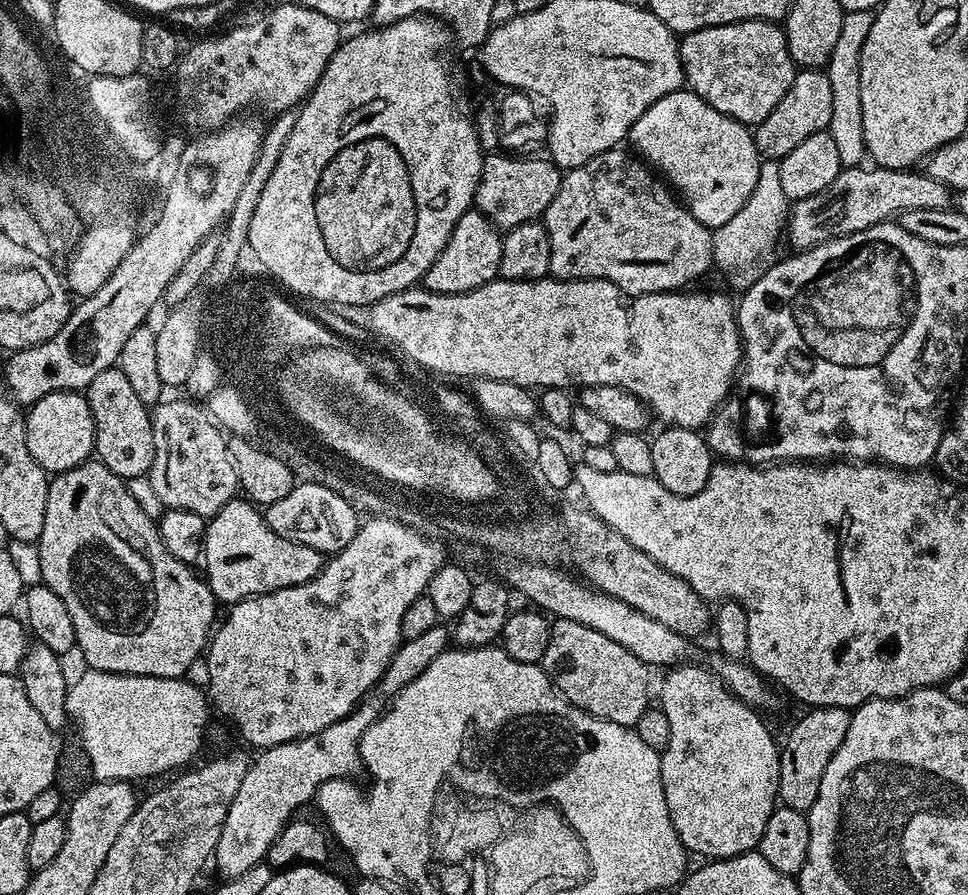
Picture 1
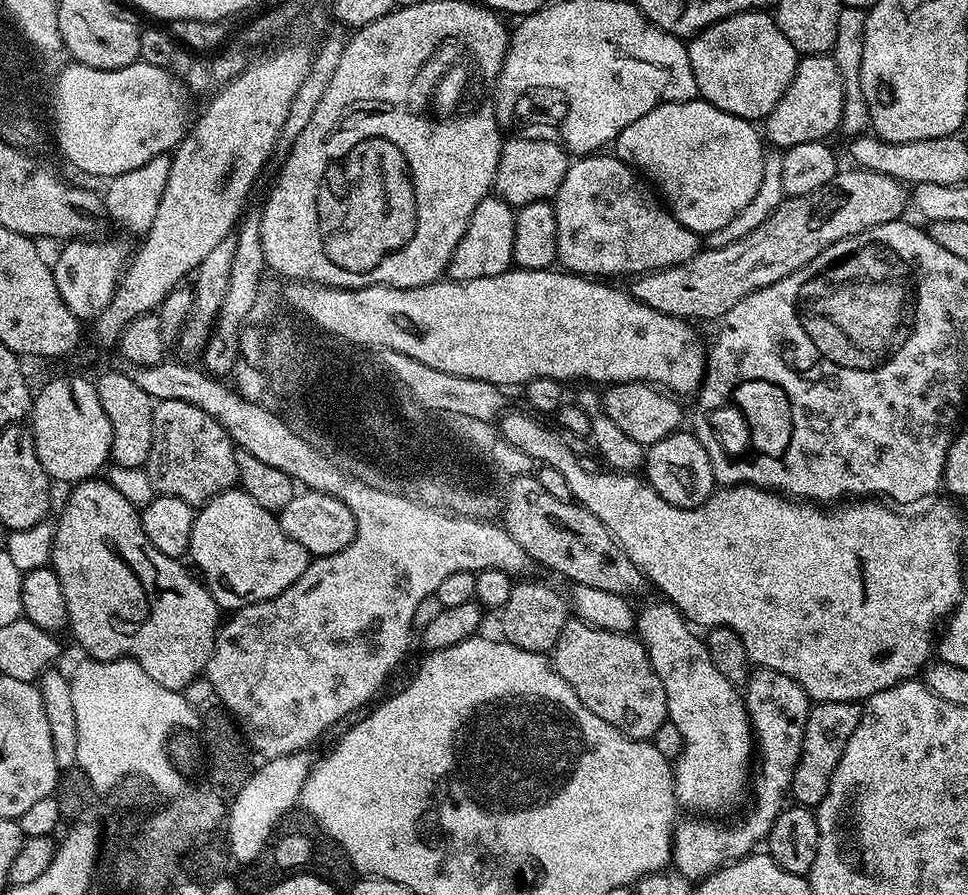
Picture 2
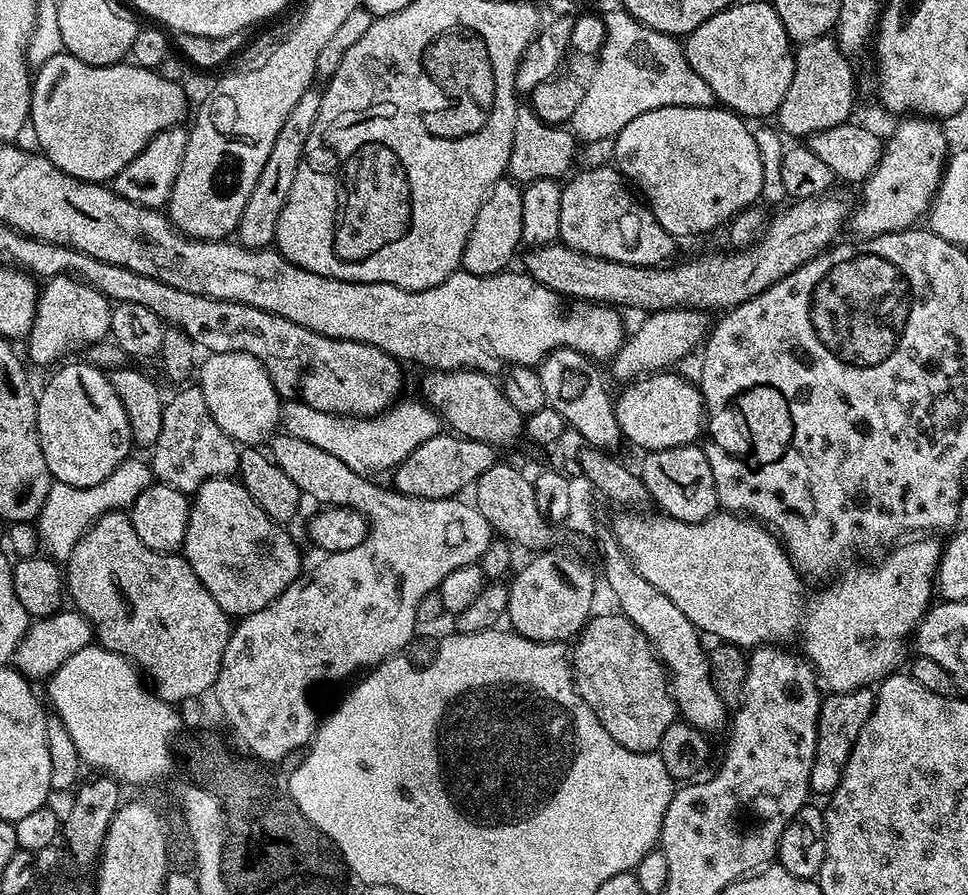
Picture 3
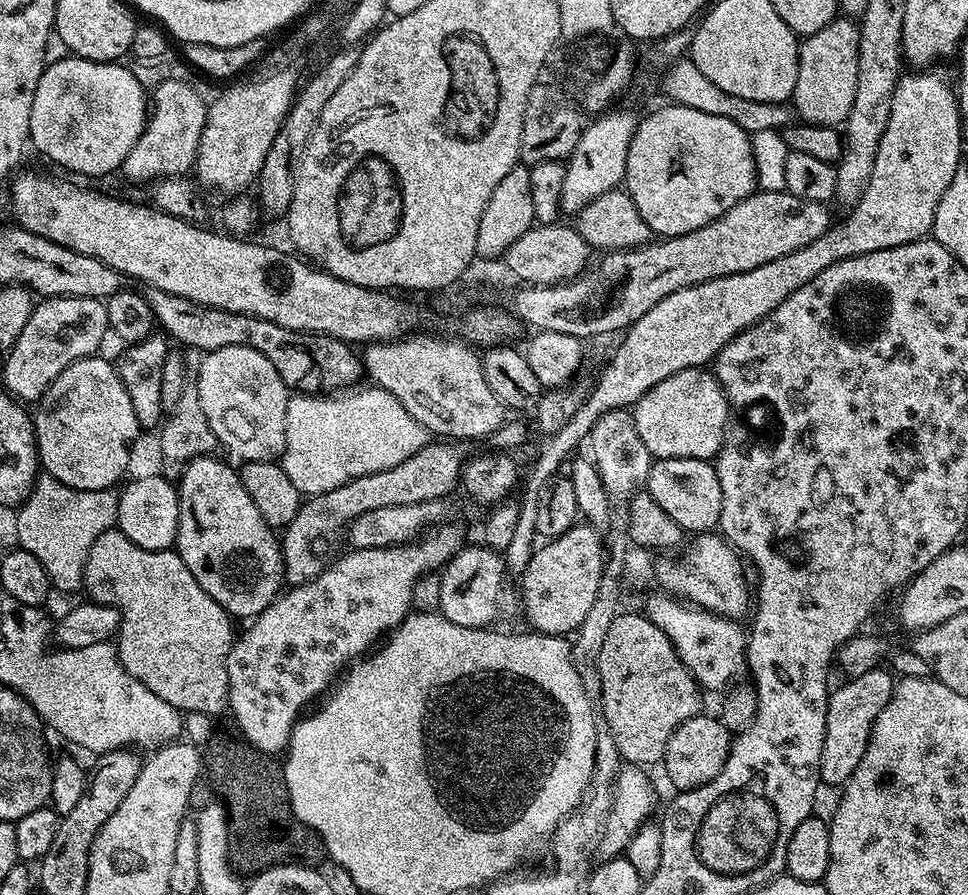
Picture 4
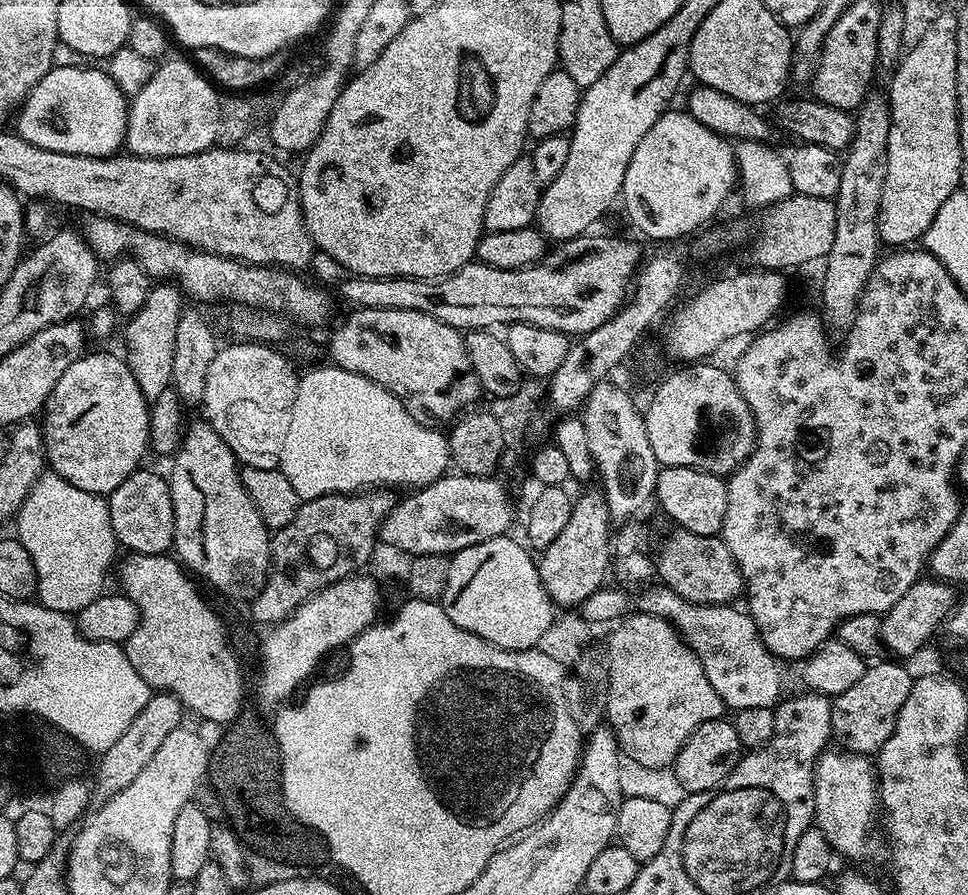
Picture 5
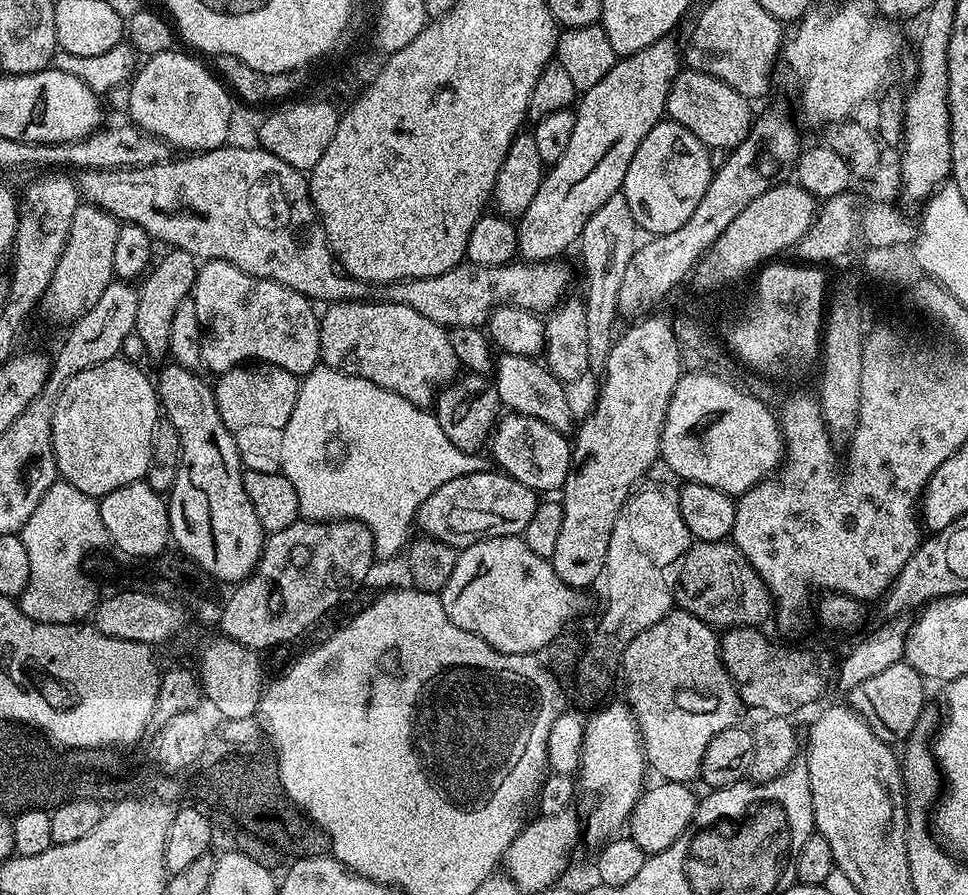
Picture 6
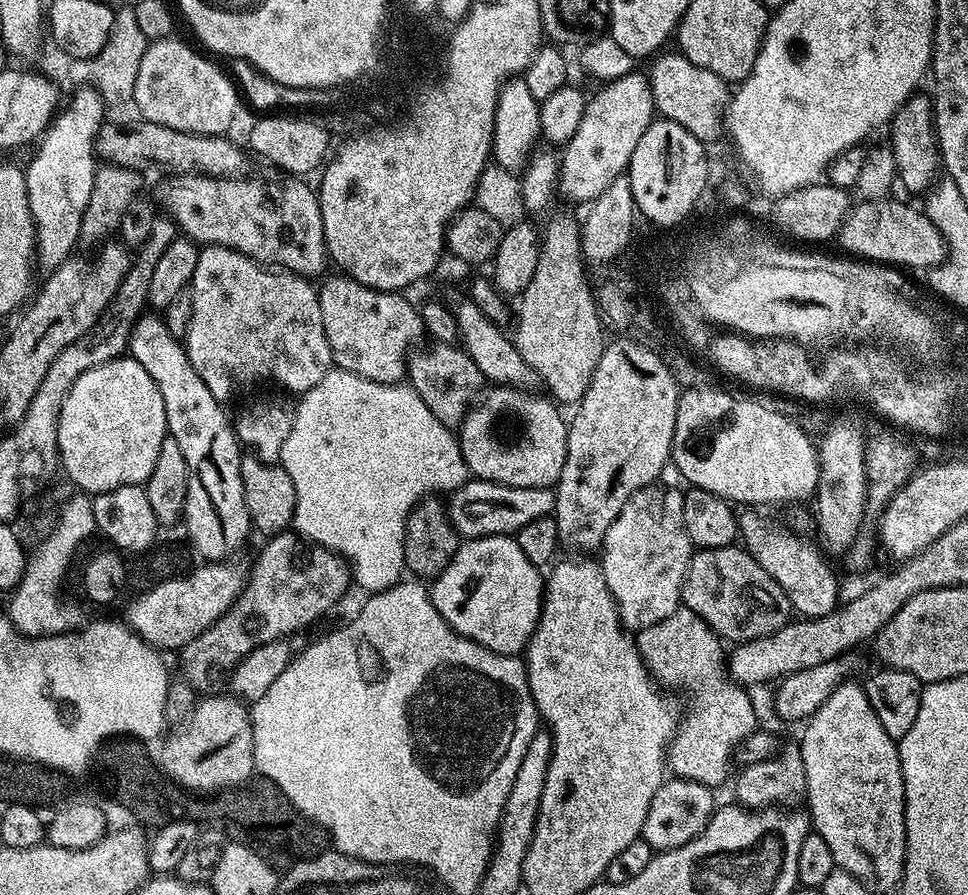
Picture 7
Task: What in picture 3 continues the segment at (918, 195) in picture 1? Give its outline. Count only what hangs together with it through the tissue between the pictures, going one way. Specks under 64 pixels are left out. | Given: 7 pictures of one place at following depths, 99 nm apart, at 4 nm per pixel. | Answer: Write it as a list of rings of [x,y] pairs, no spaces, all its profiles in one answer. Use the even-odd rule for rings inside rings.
[[[829,190],[818,194],[814,198],[797,200],[781,207],[777,211],[781,212],[773,220],[771,217],[765,223],[760,235],[746,248],[716,252],[713,256],[704,256],[701,260],[688,260],[685,264],[673,263],[671,266],[643,268],[626,262],[614,262],[606,258],[582,254],[570,246],[566,246],[563,242],[557,242],[547,244],[544,248],[531,249],[527,253],[529,256],[525,258],[522,268],[529,276],[534,277],[538,282],[542,282],[542,286],[554,290],[562,298],[574,296],[572,298],[578,302],[619,306],[621,309],[641,308],[641,313],[644,314],[661,312],[671,308],[698,308],[701,310],[737,308],[742,302],[762,294],[770,286],[774,286],[779,280],[786,278],[791,272],[813,260],[815,256],[820,255],[837,239],[835,236],[849,223],[850,203],[848,204],[846,193],[836,191]]]

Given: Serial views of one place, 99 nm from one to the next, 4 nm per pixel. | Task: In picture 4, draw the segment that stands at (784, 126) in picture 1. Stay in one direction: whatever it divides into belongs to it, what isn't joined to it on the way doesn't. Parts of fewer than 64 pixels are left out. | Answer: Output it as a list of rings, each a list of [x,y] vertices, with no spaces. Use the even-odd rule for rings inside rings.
[[[852,18],[831,20],[818,34],[810,34],[800,40],[798,54],[798,82],[794,82],[794,90],[790,101],[795,115],[805,124],[821,124],[829,126],[843,125],[854,106],[854,89],[858,86],[858,42],[860,30],[857,21]]]

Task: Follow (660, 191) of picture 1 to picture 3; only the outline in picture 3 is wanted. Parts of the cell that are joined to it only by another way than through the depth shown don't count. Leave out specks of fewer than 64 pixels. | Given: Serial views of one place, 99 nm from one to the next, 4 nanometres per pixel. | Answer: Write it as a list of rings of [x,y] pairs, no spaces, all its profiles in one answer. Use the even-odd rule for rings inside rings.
[[[615,167],[588,168],[585,172],[578,172],[567,181],[569,184],[562,187],[560,240],[563,244],[582,254],[643,268],[655,268],[673,259],[672,251],[677,241],[662,230],[652,209],[638,198],[629,181]]]

